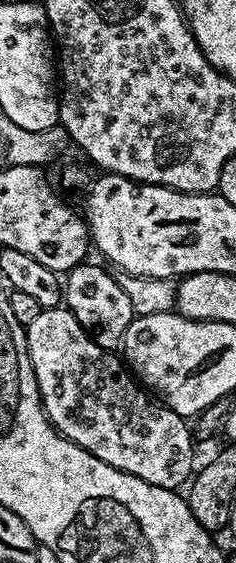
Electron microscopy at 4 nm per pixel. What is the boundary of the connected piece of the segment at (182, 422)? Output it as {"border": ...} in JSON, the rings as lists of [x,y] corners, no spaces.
{"border":[[[59,305],[41,309],[40,315],[26,327],[26,333],[28,336],[28,355],[30,356],[30,364],[34,368],[34,376],[38,380],[40,402],[44,406],[44,415],[51,420],[52,426],[58,433],[69,438],[74,444],[81,446],[86,452],[98,456],[98,460],[102,460],[106,464],[110,464],[114,468],[118,468],[130,476],[138,476],[142,480],[146,480],[146,484],[154,484],[158,488],[166,488],[167,490],[176,490],[177,488],[180,488],[180,485],[183,487],[185,483],[191,479],[194,473],[194,465],[192,466],[193,431],[190,429],[189,423],[181,414],[174,413],[170,407],[165,406],[163,402],[153,397],[153,395],[149,393],[149,391],[145,389],[131,373],[129,373],[125,363],[121,361],[113,351],[101,348],[101,346],[92,339],[91,334],[81,326],[77,318],[75,318],[67,308],[63,305]]]}

